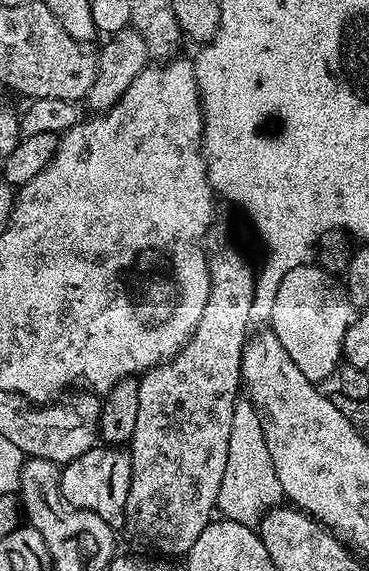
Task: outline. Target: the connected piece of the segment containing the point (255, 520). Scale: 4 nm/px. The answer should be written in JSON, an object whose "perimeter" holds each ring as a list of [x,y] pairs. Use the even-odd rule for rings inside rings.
{"perimeter":[[[248,399],[235,403],[235,415],[231,415],[231,443],[227,447],[227,471],[223,471],[223,483],[219,487],[217,509],[222,518],[244,525],[260,526],[270,509],[282,504],[285,492],[275,475],[275,463],[267,451],[263,427],[259,415]]]}

